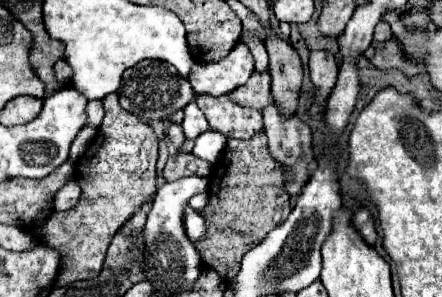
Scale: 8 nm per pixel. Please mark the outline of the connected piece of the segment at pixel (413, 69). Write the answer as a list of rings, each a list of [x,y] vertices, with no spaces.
[[[390,38],[388,42],[384,42],[382,46],[370,46],[364,56],[380,70],[400,70],[404,76],[416,76],[420,72],[424,72],[422,64],[412,64],[404,58],[400,44]]]

